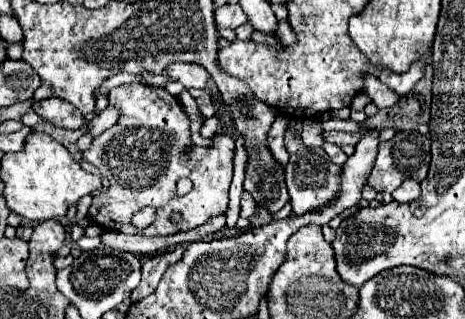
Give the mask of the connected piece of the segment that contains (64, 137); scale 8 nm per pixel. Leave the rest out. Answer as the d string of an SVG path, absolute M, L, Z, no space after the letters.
M38 123L38 125L34 125L32 129L34 129L34 131L46 131L52 139L56 139L56 141L62 143L62 145L66 145L68 151L72 153L72 157L74 157L76 161L82 159L82 153L80 153L80 149L78 149L76 141L86 133L86 125L80 127L80 129L76 129L76 131L68 131L68 129L56 129L56 127L50 125L50 123Z

